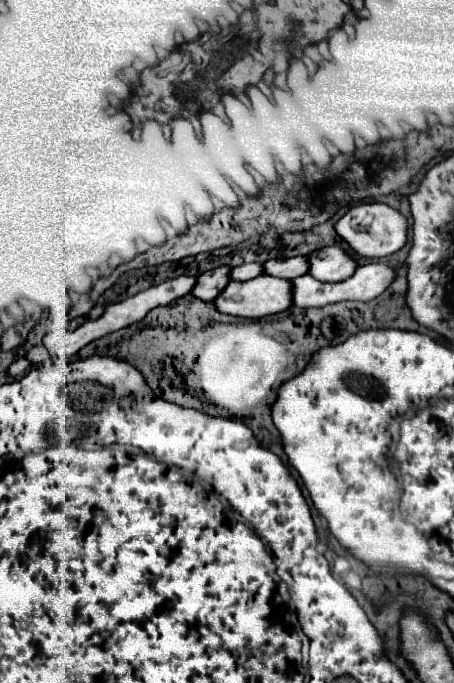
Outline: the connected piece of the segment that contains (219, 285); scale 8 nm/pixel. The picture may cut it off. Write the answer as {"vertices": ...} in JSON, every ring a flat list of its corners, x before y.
{"vertices":[[221,265,211,271,205,271,203,275,199,275,197,285,193,287,191,293,201,301,213,301,229,285,231,281,229,271,231,271,229,265]]}

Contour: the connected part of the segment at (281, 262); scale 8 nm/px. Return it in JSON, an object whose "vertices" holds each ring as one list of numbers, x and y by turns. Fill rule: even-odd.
{"vertices":[[289,257,289,259,269,259,265,263,265,273,283,279,295,279,305,275,309,269,307,257]]}

